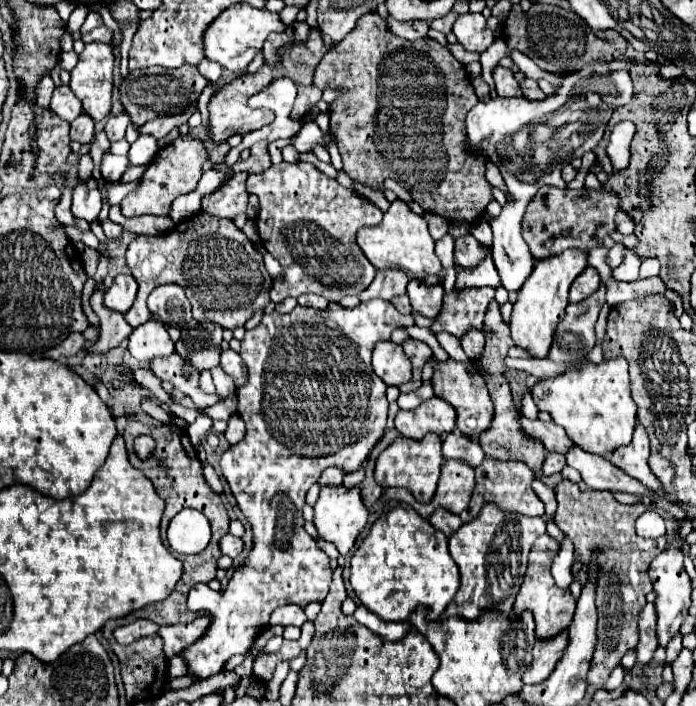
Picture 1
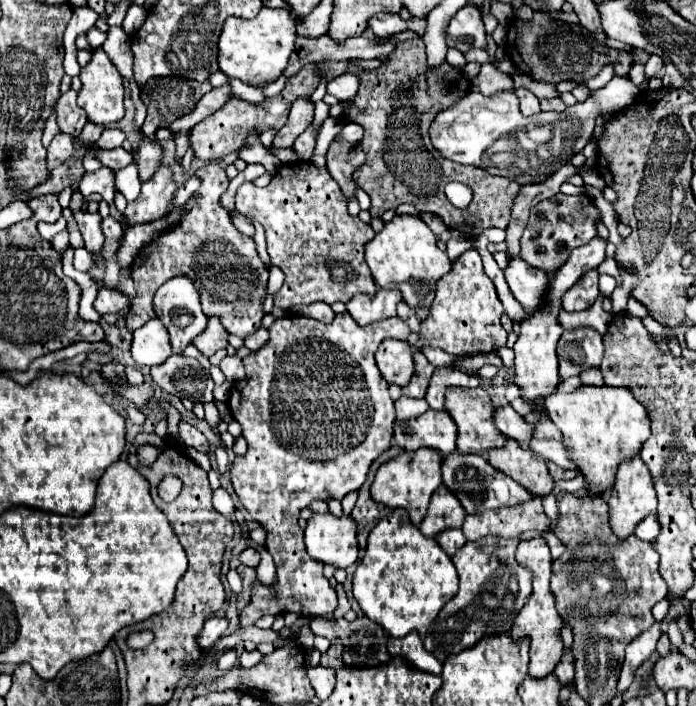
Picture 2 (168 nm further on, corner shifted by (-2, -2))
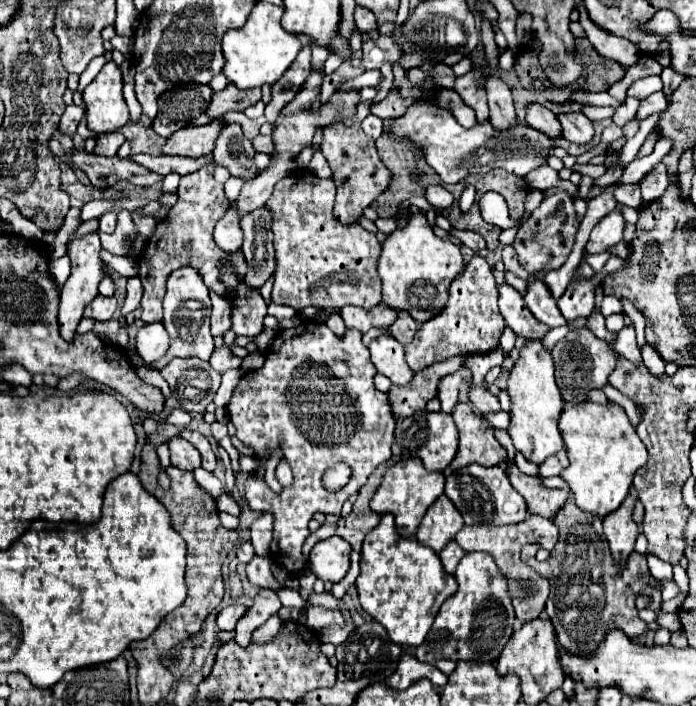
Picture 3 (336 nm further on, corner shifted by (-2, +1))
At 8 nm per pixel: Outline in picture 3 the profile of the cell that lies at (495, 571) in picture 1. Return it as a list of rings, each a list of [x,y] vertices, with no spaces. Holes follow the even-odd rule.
[[[465,554],[457,566],[455,578],[459,590],[441,606],[425,642],[415,648],[419,662],[427,662],[447,676],[455,670],[459,660],[497,662],[503,646],[515,632],[515,612],[507,594],[507,580],[489,554]]]

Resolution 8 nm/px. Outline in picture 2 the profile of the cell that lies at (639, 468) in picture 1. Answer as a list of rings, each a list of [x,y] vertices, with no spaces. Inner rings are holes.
[[[635,453],[631,459],[625,459],[623,465],[619,465],[619,471],[615,475],[615,487],[611,489],[609,497],[609,523],[619,535],[619,539],[625,539],[633,533],[635,525],[647,517],[649,513],[655,513],[657,499],[655,499],[655,487],[651,487],[651,475],[647,475],[647,465],[643,459],[639,459],[639,453]]]

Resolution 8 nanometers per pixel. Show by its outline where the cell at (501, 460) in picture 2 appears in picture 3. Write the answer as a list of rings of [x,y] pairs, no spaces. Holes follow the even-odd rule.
[[[515,464],[507,466],[507,474],[509,480],[513,484],[513,488],[525,498],[525,504],[529,508],[529,514],[537,514],[537,516],[547,516],[553,518],[565,504],[569,490],[549,490],[541,486],[541,478],[531,478],[519,472],[519,468]]]

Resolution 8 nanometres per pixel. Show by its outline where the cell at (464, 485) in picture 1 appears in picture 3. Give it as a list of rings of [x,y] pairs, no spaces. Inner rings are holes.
[[[439,496],[439,500],[427,510],[427,516],[423,518],[423,524],[419,524],[415,538],[423,546],[441,552],[445,544],[451,542],[461,528],[463,518],[459,516],[459,510],[455,510],[447,496]]]

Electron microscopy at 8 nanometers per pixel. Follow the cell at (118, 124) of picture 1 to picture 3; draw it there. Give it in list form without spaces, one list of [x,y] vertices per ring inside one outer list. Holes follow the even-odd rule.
[[[121,132],[101,134],[101,136],[97,136],[97,146],[93,152],[99,156],[115,156],[123,142],[125,142],[125,136]]]

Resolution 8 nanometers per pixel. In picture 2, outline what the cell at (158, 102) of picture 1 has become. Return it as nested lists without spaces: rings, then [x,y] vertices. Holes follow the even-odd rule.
[[[183,77],[149,79],[139,95],[147,107],[147,117],[141,131],[147,137],[153,137],[159,127],[167,127],[175,119],[187,115],[207,91],[211,91],[209,81],[199,83]]]

